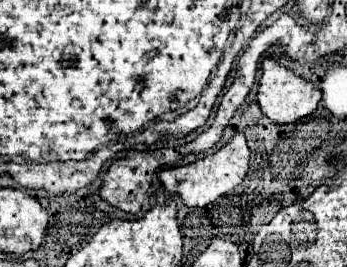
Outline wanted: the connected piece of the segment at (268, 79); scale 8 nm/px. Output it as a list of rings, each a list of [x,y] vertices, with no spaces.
[[[267,57],[263,61],[261,69],[263,69],[263,75],[261,75],[257,97],[259,97],[259,105],[261,105],[263,113],[273,123],[295,123],[307,115],[311,115],[317,109],[317,103],[321,101],[321,91],[319,91],[317,83],[299,77],[289,67],[281,65],[279,59],[275,59],[275,57]]]

